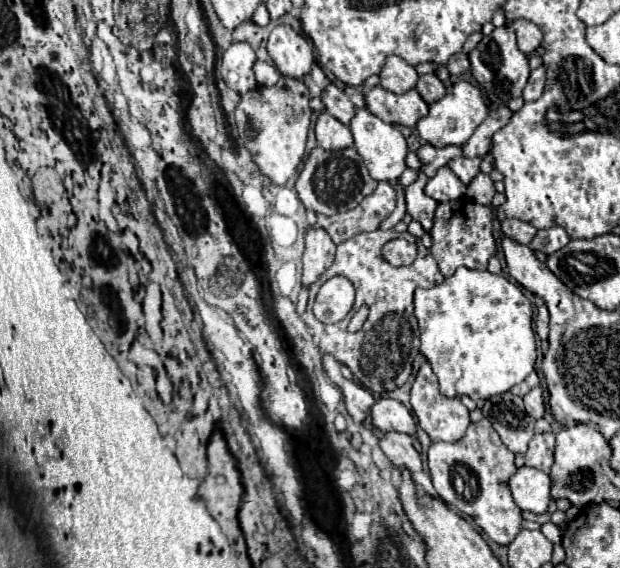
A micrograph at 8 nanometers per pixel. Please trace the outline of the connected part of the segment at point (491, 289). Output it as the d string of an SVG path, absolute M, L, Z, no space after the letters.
M458 268L454 276L446 278L442 284L430 290L416 290L414 294L414 314L422 332L422 354L432 364L434 374L440 380L440 392L444 396L468 394L472 400L486 400L490 396L508 392L512 386L520 384L528 374L534 372L536 362L536 336L532 332L532 304L522 294L522 290L508 278L478 272L468 268Z

